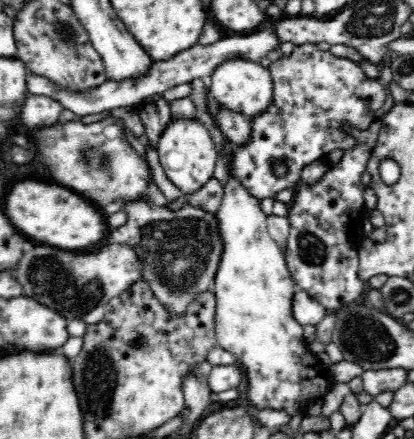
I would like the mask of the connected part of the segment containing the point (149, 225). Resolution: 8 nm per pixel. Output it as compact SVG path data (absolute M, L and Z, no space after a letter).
M148 200L123 201L122 204L129 219L123 227L109 229L105 241L131 245L143 264L143 281L149 283L155 297L171 314L186 314L188 304L214 286L223 251L215 212L189 203L178 211L169 210L168 204L153 208Z

